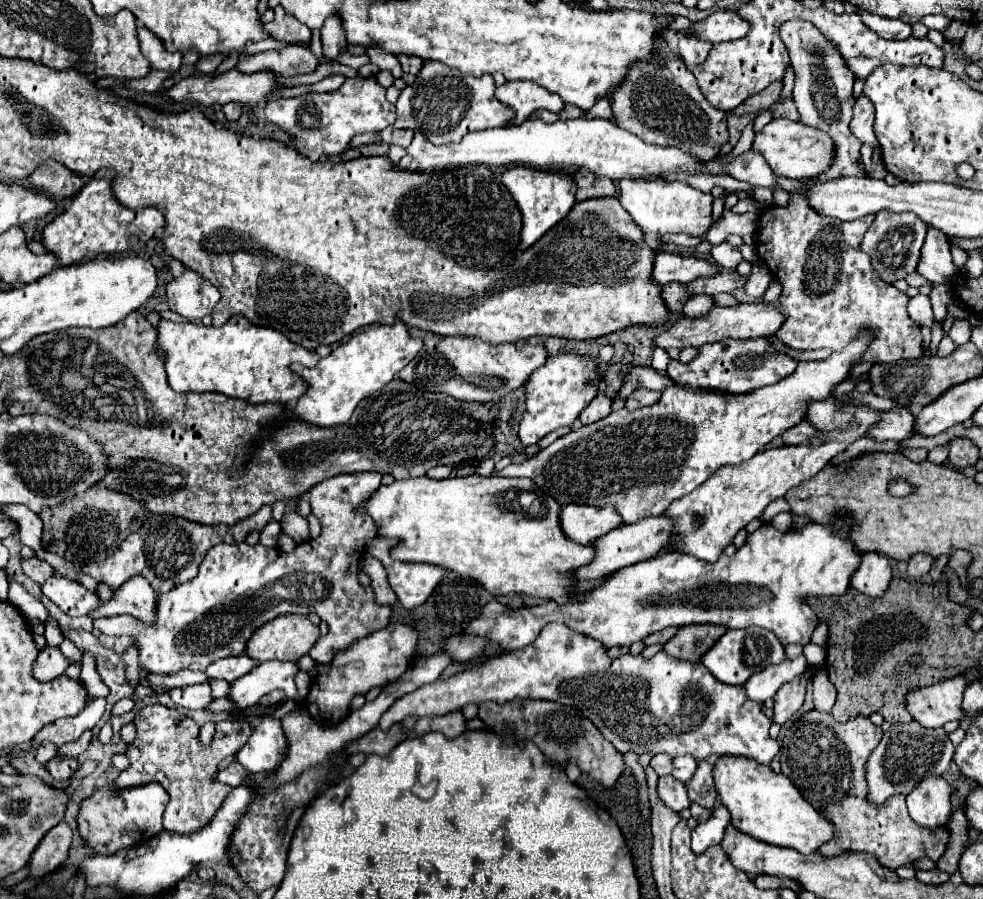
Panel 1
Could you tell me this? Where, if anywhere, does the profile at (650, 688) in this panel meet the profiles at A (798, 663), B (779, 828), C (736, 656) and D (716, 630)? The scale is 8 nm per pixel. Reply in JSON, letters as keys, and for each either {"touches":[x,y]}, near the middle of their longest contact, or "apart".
{"A":{"touches":[750,697]},"B":{"touches":[745,757]},"C":{"touches":[717,678]},"D":{"touches":[680,658]}}

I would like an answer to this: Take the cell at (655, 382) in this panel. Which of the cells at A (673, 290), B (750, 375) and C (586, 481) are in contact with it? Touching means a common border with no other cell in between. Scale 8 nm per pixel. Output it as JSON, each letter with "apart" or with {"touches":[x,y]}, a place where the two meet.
{"A":"apart","B":{"touches":[674,381]},"C":{"touches":[670,388]}}

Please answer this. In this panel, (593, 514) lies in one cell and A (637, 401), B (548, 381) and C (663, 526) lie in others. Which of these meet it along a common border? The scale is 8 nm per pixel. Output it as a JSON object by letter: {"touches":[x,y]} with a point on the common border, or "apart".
{"A":"apart","B":"apart","C":{"touches":[607,532]}}

